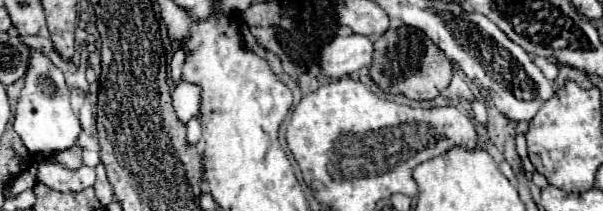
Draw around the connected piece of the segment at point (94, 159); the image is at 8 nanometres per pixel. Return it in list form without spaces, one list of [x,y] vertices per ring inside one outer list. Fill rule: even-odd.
[[[87,144],[83,148],[83,164],[85,166],[97,166],[101,160],[99,160],[99,154],[97,154],[97,144]]]

